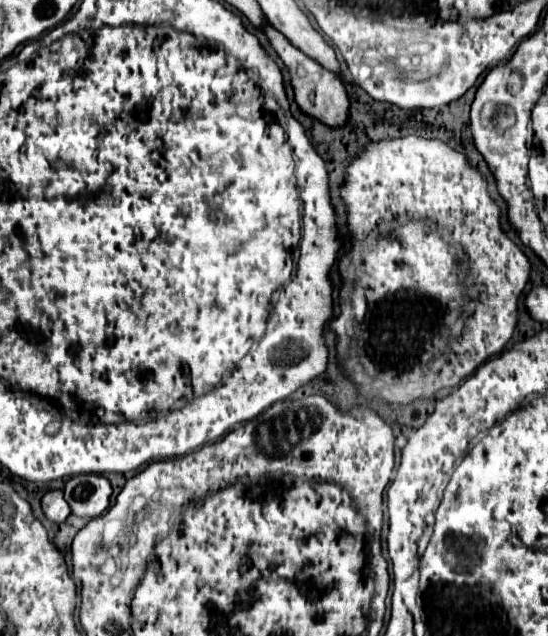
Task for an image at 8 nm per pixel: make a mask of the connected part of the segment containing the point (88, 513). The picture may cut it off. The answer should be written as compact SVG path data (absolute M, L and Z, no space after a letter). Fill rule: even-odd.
M83 473L75 475L65 483L65 499L71 511L79 517L95 519L109 507L111 485L103 475Z

